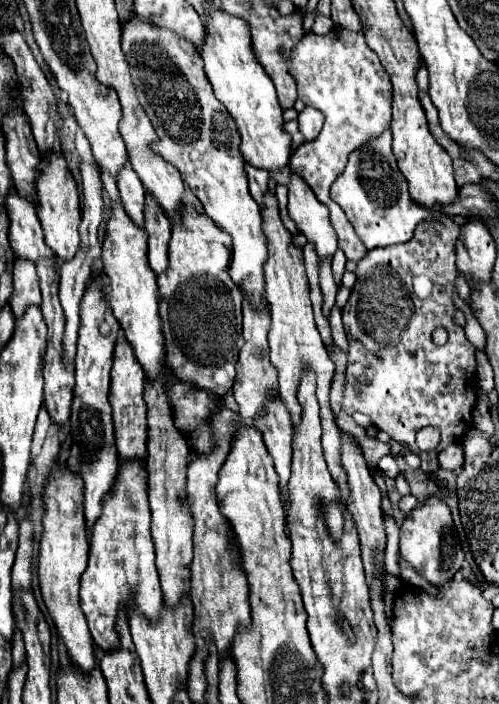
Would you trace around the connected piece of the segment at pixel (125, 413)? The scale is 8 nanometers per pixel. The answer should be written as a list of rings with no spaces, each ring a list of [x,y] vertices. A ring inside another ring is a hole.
[[[119,340],[115,344],[113,368],[111,368],[111,406],[113,406],[113,422],[115,422],[115,442],[119,450],[119,460],[129,462],[133,458],[145,458],[145,440],[147,440],[147,408],[143,402],[143,386],[145,372],[133,354],[133,346],[127,340]]]

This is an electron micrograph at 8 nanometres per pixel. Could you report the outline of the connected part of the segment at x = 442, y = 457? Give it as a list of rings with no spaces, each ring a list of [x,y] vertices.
[[[451,444],[439,454],[439,466],[445,470],[457,470],[463,466],[463,446]]]

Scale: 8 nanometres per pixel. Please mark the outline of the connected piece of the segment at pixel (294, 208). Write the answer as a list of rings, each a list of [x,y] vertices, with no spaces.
[[[291,174],[289,180],[289,216],[309,242],[315,244],[319,258],[333,256],[337,250],[337,234],[329,222],[329,210],[321,204],[309,184],[301,176]]]

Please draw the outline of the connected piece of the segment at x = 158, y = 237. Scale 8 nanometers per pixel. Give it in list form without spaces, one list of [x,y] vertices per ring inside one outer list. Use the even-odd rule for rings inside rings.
[[[145,192],[145,232],[149,236],[149,264],[155,274],[161,274],[167,268],[167,244],[171,238],[171,220],[167,220],[165,210],[157,206],[157,200]]]

